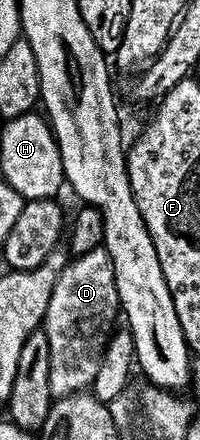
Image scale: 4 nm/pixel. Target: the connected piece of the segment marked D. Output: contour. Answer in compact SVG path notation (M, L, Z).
M103 246L94 248L90 253L75 256L65 265L50 293L50 305L46 305L46 317L42 324L46 341L50 341L50 389L53 400L91 388L94 377L98 377L98 365L102 361L106 345L117 326L116 315L118 319L120 314L118 285L114 285L114 265L110 265L110 257Z

